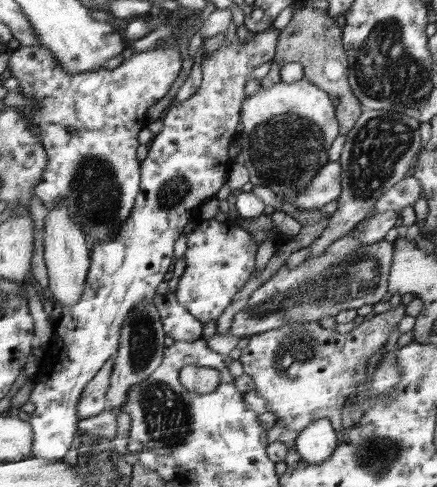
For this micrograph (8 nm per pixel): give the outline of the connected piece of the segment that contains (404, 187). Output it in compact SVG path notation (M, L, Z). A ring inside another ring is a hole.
M408 176L403 182L395 184L391 190L385 192L372 209L378 212L401 211L406 206L413 206L420 194L420 181L415 176Z

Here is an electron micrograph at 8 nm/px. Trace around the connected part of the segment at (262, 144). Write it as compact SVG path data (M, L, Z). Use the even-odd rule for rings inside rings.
M303 77L298 82L288 84L287 82L280 81L274 84L270 89L259 89L254 95L248 96L244 100L242 119L244 129L241 132L240 143L242 144L241 153L238 156L237 162L242 163L249 170L249 180L256 186L266 186L273 191L277 196L283 196L285 200L293 200L295 196L316 176L316 173L325 165L328 164L328 148L332 146L332 142L340 136L339 122L336 116L336 107L331 99L330 94L324 92L324 89L312 84L309 80Z

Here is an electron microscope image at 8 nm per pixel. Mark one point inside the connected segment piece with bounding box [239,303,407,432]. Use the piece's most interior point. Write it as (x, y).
(305, 372)

